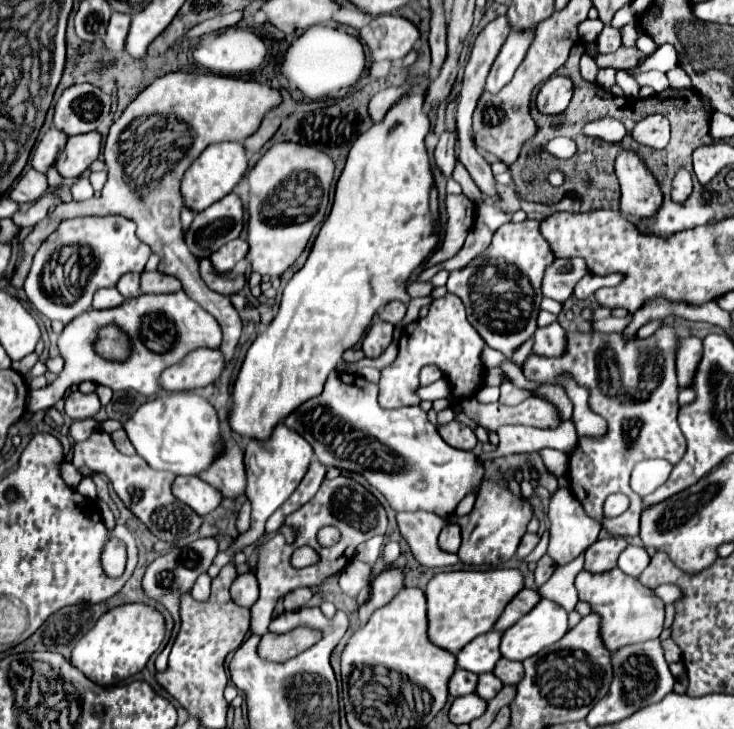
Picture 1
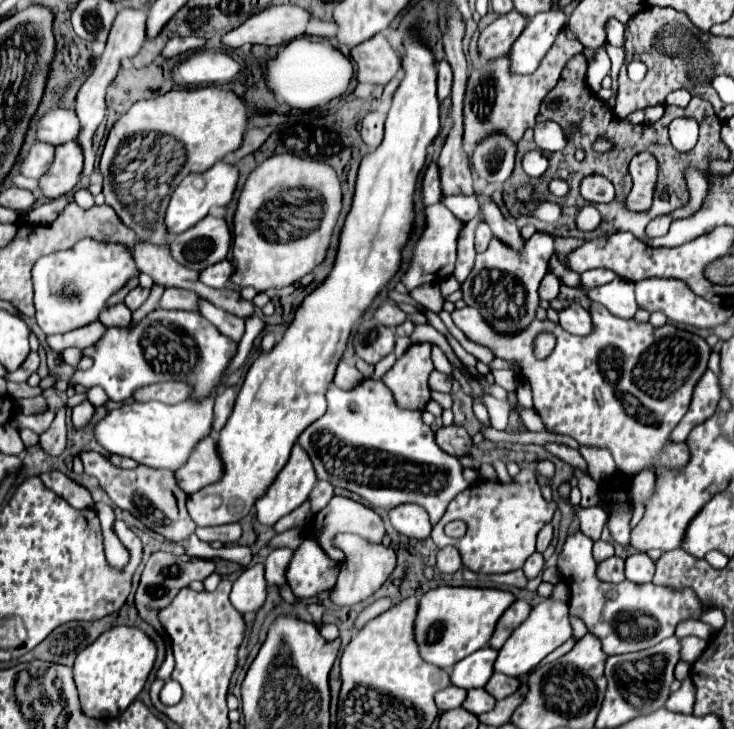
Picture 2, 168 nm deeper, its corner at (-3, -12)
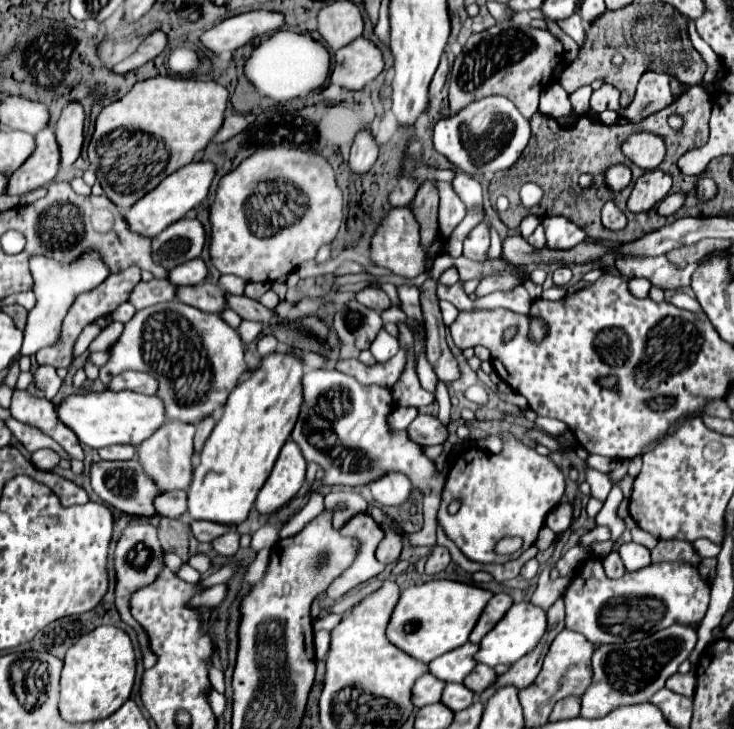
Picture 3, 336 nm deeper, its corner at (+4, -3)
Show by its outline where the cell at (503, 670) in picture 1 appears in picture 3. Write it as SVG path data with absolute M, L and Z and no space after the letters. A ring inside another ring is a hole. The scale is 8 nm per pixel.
M479 663L479 665L473 669L473 673L469 673L469 679L465 679L463 685L469 687L471 691L475 691L475 693L481 693L481 691L485 691L495 679L497 679L495 669L485 667L483 663Z

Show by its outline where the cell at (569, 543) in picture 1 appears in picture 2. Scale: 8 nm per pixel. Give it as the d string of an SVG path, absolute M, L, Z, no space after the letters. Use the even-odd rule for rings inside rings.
M582 532L570 534L566 538L564 550L558 556L558 568L562 578L570 584L570 616L578 616L590 634L600 638L602 648L608 656L638 652L656 646L664 638L670 638L676 626L684 620L698 620L704 612L696 592L684 588L676 592L674 588L664 588L656 584L612 584L598 580L596 560L592 556L592 540Z

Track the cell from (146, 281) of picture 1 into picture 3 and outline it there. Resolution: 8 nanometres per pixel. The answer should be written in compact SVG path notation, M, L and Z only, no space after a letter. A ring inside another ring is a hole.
M197 283L197 285L181 285L175 287L175 295L181 303L197 307L207 313L221 313L225 309L225 293L219 285L213 283Z

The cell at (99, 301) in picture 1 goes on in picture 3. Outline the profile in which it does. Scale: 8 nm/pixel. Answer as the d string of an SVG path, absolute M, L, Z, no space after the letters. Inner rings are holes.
M121 303L121 305L111 313L111 317L113 317L113 321L127 323L127 321L133 317L133 313L135 313L135 307L133 307L131 303Z

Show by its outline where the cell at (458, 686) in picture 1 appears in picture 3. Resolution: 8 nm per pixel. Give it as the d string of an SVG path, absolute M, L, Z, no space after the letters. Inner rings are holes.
M427 673L421 679L417 679L415 687L413 687L413 705L415 707L425 707L431 703L439 703L441 695L443 695L445 683L441 679L437 679L435 675Z

